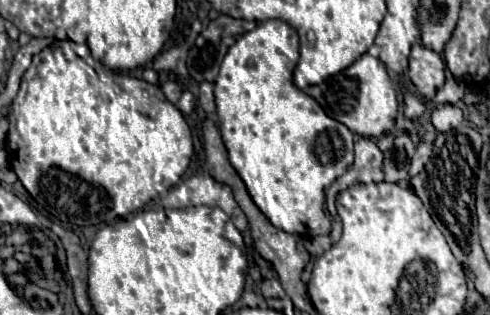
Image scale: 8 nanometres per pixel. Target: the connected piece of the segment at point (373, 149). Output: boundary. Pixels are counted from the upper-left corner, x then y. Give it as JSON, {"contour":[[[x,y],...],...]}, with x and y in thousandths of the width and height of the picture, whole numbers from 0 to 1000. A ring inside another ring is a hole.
{"contour":[[[737,435],[724,454],[724,517],[716,537],[692,562],[667,606],[667,638],[688,625],[696,600],[708,600],[724,581],[778,581],[782,575],[782,486],[765,460],[761,441]]]}

